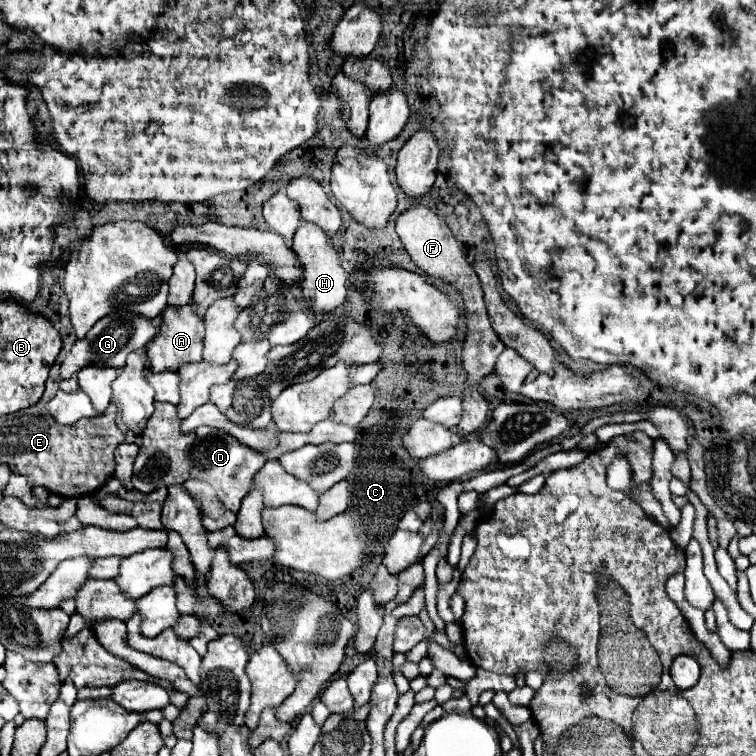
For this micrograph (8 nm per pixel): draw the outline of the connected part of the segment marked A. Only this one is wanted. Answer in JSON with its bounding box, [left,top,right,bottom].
[146,304,204,372]

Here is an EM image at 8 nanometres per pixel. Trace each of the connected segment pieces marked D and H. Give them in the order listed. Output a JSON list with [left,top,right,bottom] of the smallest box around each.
[[132,402,266,512],[292,222,348,314]]

